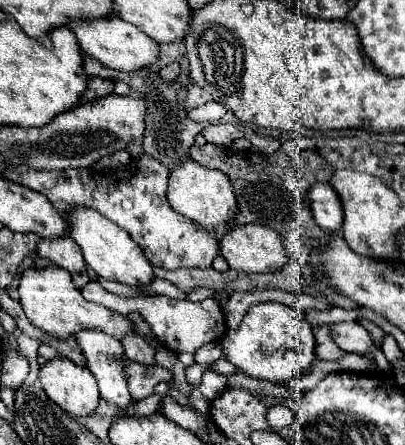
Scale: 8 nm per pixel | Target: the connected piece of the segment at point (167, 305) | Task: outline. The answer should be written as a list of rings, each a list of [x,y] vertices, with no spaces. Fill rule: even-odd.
[[[88,282],[82,288],[82,296],[90,302],[96,302],[112,312],[118,312],[122,316],[128,316],[130,312],[140,312],[142,318],[152,326],[154,336],[166,344],[174,352],[196,352],[206,342],[218,342],[226,334],[226,322],[222,308],[216,298],[206,298],[202,302],[190,302],[190,300],[174,300],[168,296],[118,296],[104,288],[100,288],[96,282]]]

